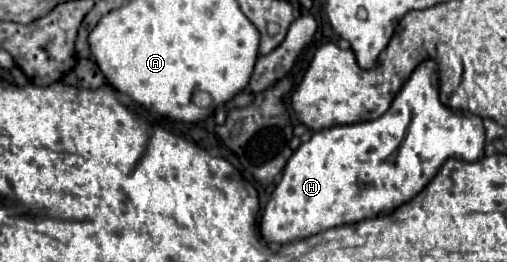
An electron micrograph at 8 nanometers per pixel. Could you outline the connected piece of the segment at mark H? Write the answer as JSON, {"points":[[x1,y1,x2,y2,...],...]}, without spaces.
{"points":[[423,61,403,89,393,99,389,111,373,121,363,121,355,125,337,125,317,131,307,143,303,143,287,161,283,177,277,183,265,211,261,217,261,237,271,243,289,243,315,235,319,231,349,225,355,221,377,217,379,213,389,213,399,205,411,201,415,193,421,193,439,171,445,159,455,157,463,161,479,161,485,155,485,127,477,115,457,113,447,109,439,101,439,75,437,63]]}

